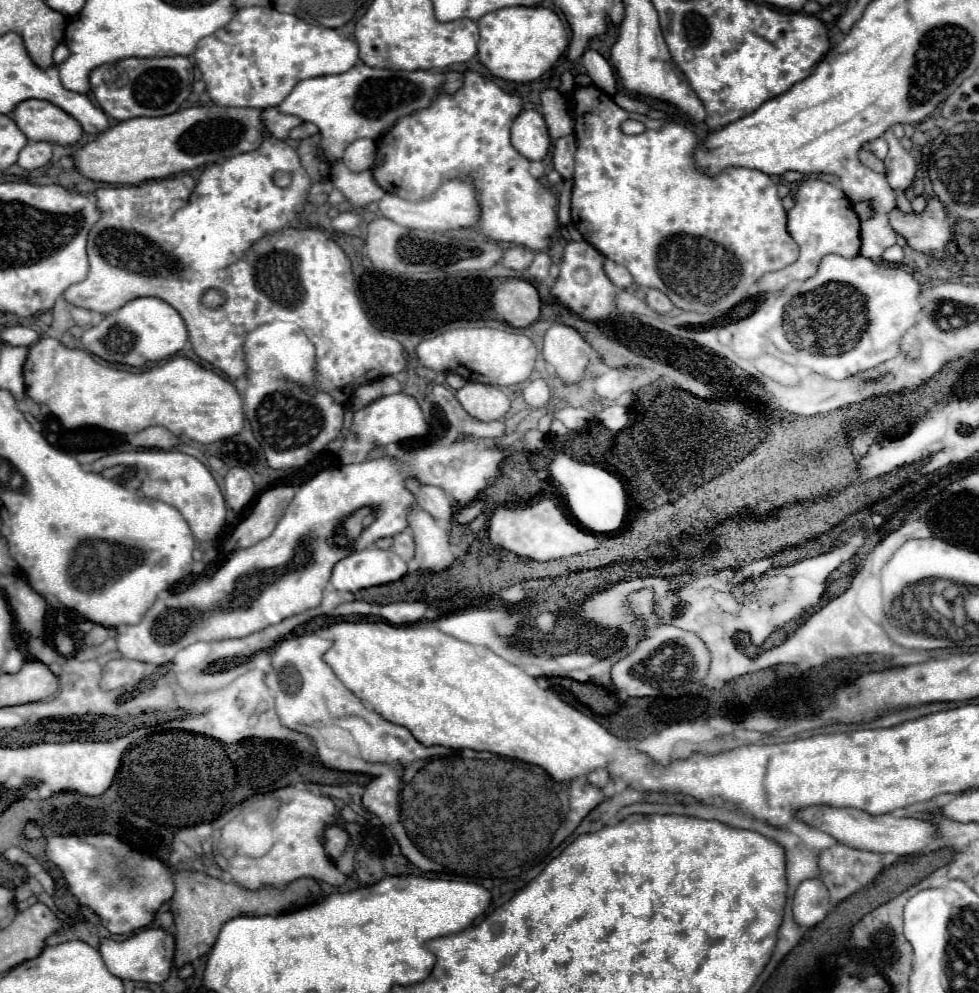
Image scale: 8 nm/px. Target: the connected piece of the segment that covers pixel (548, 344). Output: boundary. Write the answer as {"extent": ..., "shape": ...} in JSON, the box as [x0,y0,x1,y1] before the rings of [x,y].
{"extent":[543,323,595,385],"shape":[[[555,323],[545,333],[543,357],[555,369],[555,375],[561,381],[575,385],[583,379],[595,351],[575,329]]]}

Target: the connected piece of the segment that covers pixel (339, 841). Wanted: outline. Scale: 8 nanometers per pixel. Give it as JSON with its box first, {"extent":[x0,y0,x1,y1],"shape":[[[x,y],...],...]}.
{"extent":[323,825,349,861],"shape":[[[341,825],[327,827],[325,833],[323,833],[323,847],[325,847],[327,857],[331,861],[337,861],[345,853],[347,841],[349,841],[349,835],[347,835],[347,831]]]}

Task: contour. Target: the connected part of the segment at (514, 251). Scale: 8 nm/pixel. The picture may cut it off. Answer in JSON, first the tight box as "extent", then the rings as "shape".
{"extent":[501,247,533,271],"shape":[[[509,247],[505,249],[505,255],[501,259],[501,263],[509,269],[515,269],[515,271],[523,271],[531,265],[533,261],[533,253],[525,247]]]}

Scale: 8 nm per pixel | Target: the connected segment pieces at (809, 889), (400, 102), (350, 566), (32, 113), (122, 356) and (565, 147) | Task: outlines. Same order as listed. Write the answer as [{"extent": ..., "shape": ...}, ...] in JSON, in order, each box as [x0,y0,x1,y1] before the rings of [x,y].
[{"extent":[793,879,829,927],"shape":[[[821,879],[803,881],[793,897],[793,915],[801,927],[813,927],[827,915],[829,891]]]},{"extent":[277,63,463,161],"shape":[[[357,63],[341,75],[313,77],[297,83],[291,95],[277,107],[281,113],[297,115],[319,127],[323,137],[321,151],[327,161],[339,161],[347,145],[357,139],[379,139],[399,119],[433,105],[443,93],[455,93],[463,87],[459,71],[391,71]]]},{"extent":[331,547,407,591],"shape":[[[369,547],[363,551],[355,551],[341,559],[333,567],[331,585],[337,591],[359,591],[375,585],[385,585],[407,575],[407,563],[397,557],[391,549],[383,551],[377,547]]]},{"extent":[13,101,83,147],"shape":[[[23,101],[13,111],[13,119],[31,141],[47,141],[71,147],[83,137],[81,123],[49,101]]]},{"extent":[81,297,187,367],"shape":[[[139,297],[105,315],[99,325],[87,329],[81,337],[81,343],[89,353],[109,363],[143,367],[145,363],[161,361],[181,351],[187,343],[187,329],[181,315],[171,305],[155,297]]]},{"extent":[553,135,577,179],"shape":[[[565,135],[555,141],[555,151],[553,151],[553,165],[561,173],[563,179],[573,177],[573,155],[577,149],[577,139],[575,135]]]}]

